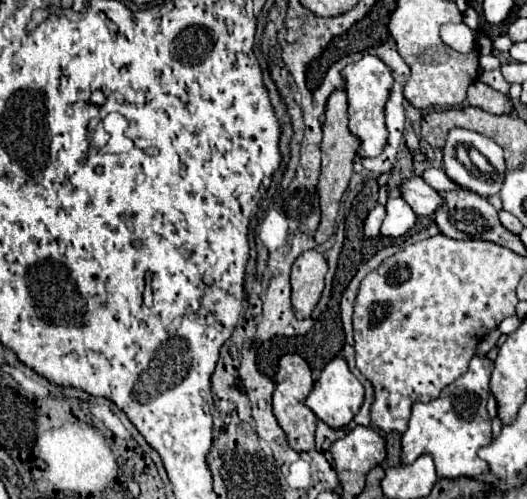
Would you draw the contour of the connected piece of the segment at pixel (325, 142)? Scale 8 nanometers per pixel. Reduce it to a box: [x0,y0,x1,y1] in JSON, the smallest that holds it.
[314,89,358,243]

